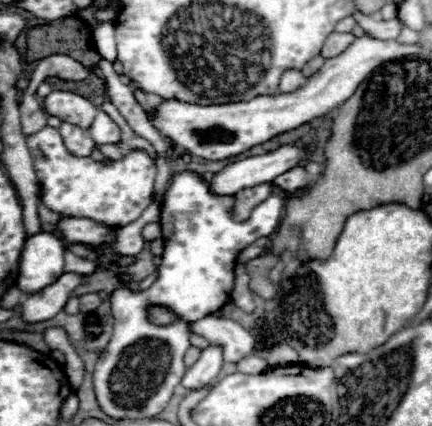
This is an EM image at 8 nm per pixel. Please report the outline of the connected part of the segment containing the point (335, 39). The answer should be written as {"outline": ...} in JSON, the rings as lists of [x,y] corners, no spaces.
{"outline":[[[333,32],[333,34],[327,38],[327,42],[325,42],[323,50],[321,50],[321,56],[323,56],[323,58],[335,58],[335,56],[339,56],[341,52],[345,52],[345,48],[347,48],[353,40],[355,40],[353,34],[337,34],[337,32]]]}

